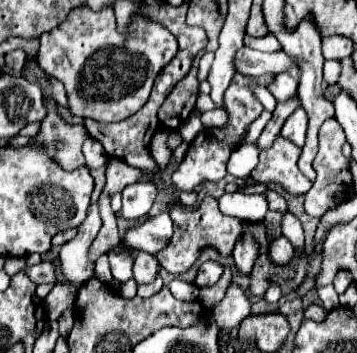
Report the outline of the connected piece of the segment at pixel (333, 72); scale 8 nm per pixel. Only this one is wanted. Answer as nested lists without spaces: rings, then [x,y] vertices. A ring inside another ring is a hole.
[[[325,60],[323,65],[323,87],[326,88],[328,84],[337,84],[340,72],[340,61]]]

